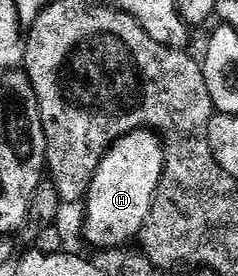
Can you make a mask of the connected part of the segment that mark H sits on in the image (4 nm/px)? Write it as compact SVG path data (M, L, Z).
M149 130L129 132L110 147L99 159L98 171L89 181L90 197L84 203L84 240L89 247L91 244L94 248L122 248L144 232L165 166L161 139Z

